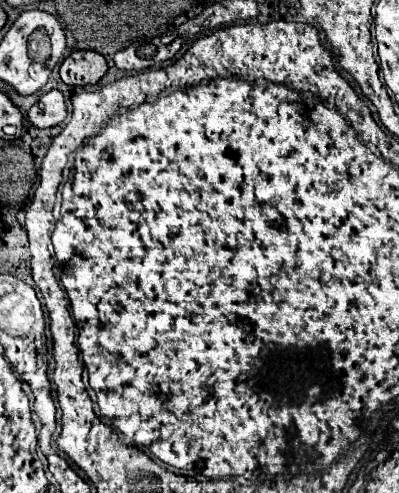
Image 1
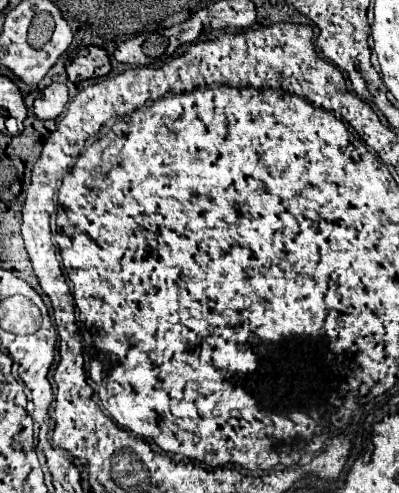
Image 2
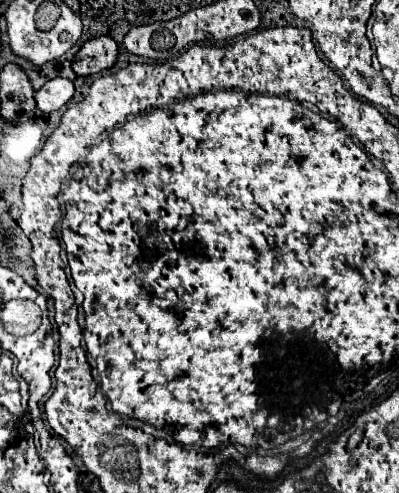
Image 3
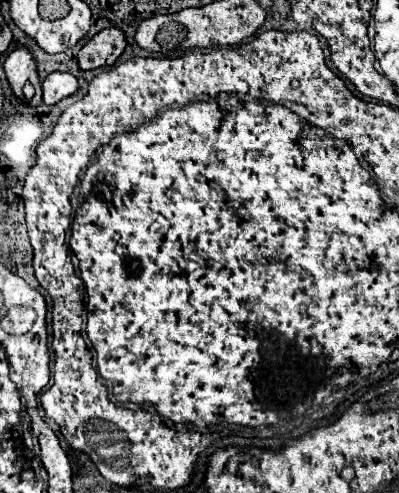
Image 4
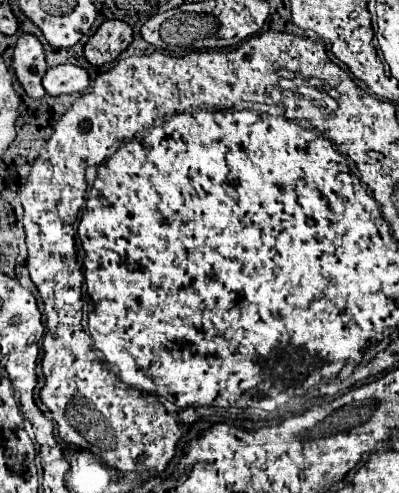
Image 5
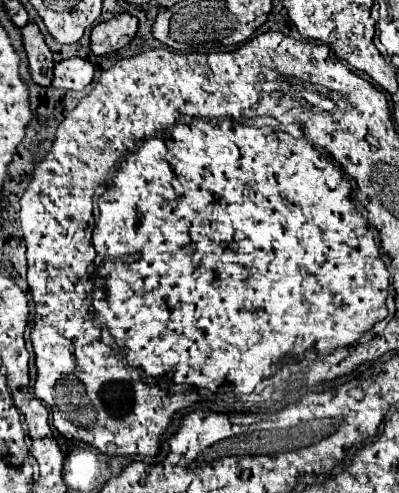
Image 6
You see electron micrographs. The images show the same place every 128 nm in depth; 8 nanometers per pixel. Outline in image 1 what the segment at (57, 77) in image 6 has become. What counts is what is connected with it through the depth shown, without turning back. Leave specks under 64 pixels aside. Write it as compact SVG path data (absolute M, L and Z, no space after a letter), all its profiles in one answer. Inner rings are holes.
M48 90L28 110L28 120L36 128L50 128L66 118L66 104L60 90Z

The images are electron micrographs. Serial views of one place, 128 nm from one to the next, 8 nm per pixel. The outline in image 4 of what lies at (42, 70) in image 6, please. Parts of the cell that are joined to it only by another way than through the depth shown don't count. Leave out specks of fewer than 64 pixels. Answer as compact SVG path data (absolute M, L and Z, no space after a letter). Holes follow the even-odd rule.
M18 46L14 52L10 52L10 56L4 62L4 70L6 76L12 84L14 94L24 100L24 86L32 84L36 94L34 98L28 102L30 106L38 106L42 102L42 90L40 90L40 76L38 76L38 68L36 68L36 60L34 54L30 52L28 46Z

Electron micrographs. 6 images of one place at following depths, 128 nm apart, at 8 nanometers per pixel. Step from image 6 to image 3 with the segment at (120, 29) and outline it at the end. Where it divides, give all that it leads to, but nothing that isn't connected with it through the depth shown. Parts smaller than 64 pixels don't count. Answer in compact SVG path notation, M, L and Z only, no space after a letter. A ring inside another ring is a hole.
M98 36L94 40L88 40L76 54L72 62L72 70L78 76L90 76L98 74L102 70L108 70L114 66L118 58L118 44L110 36Z

